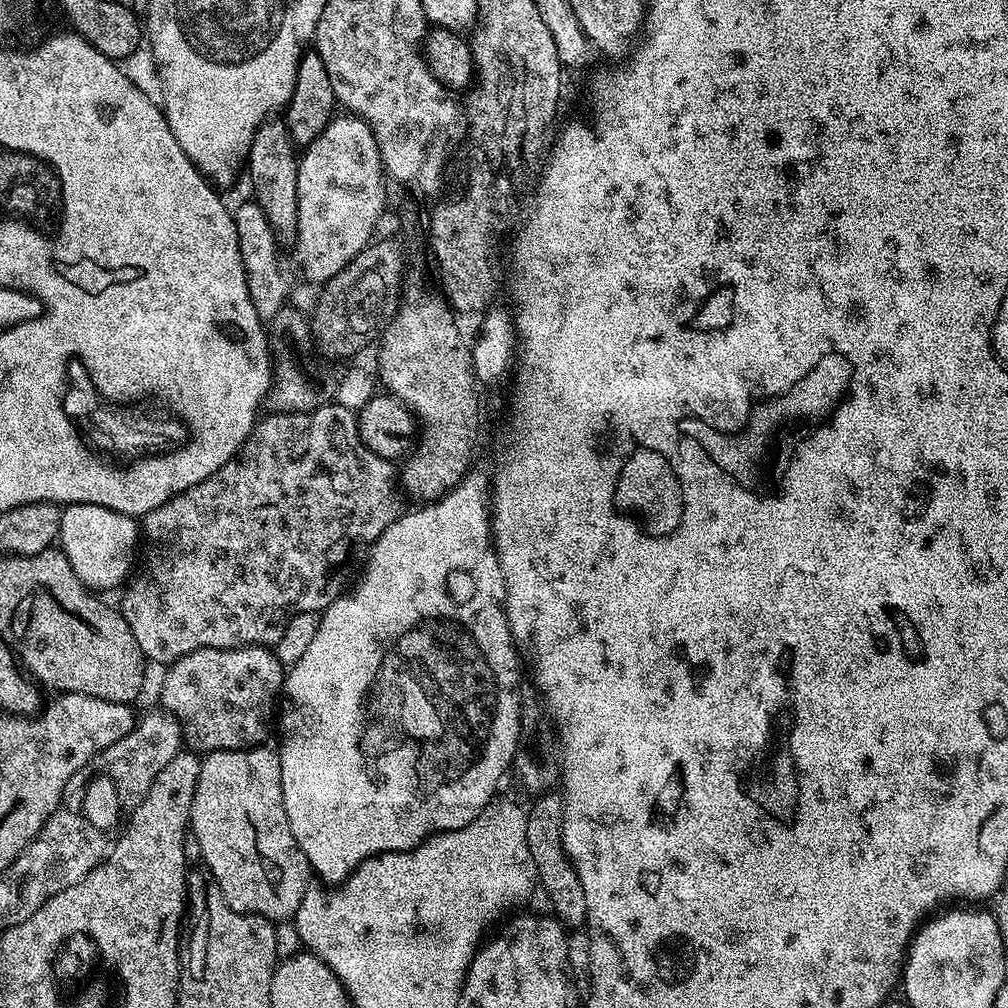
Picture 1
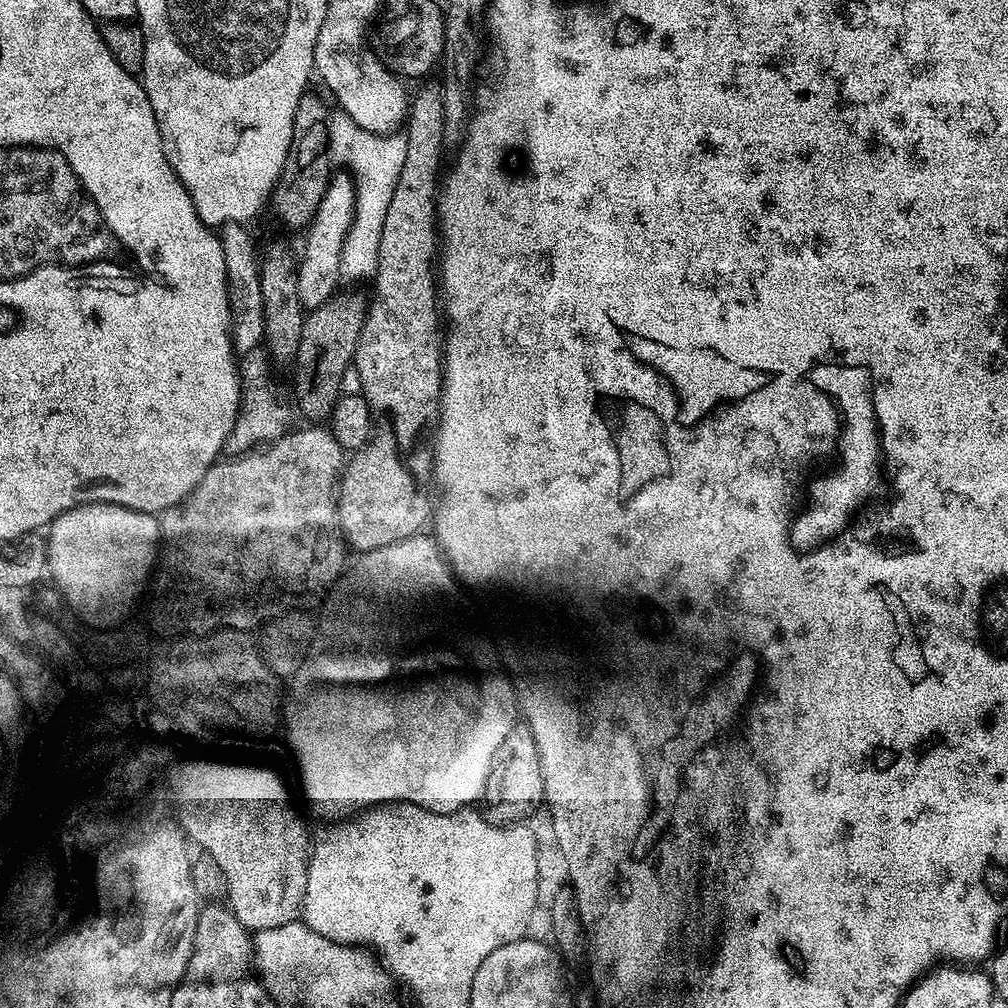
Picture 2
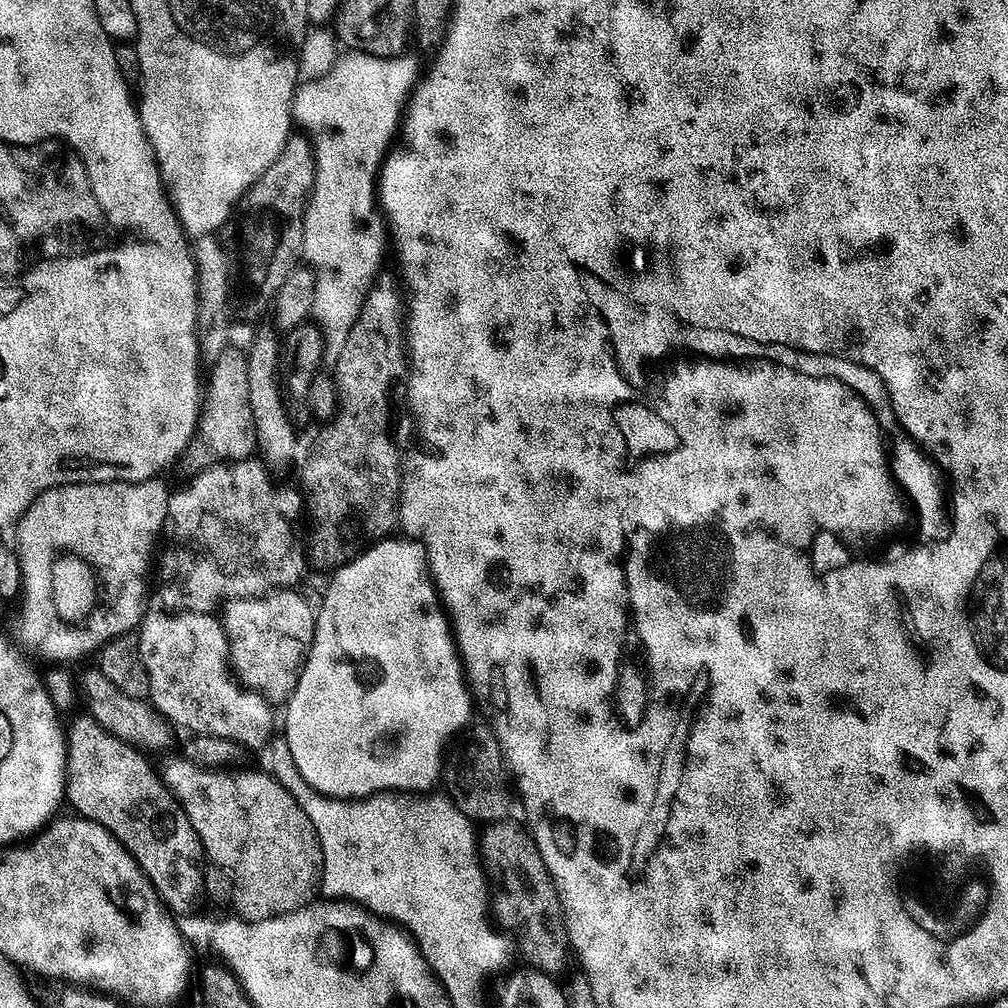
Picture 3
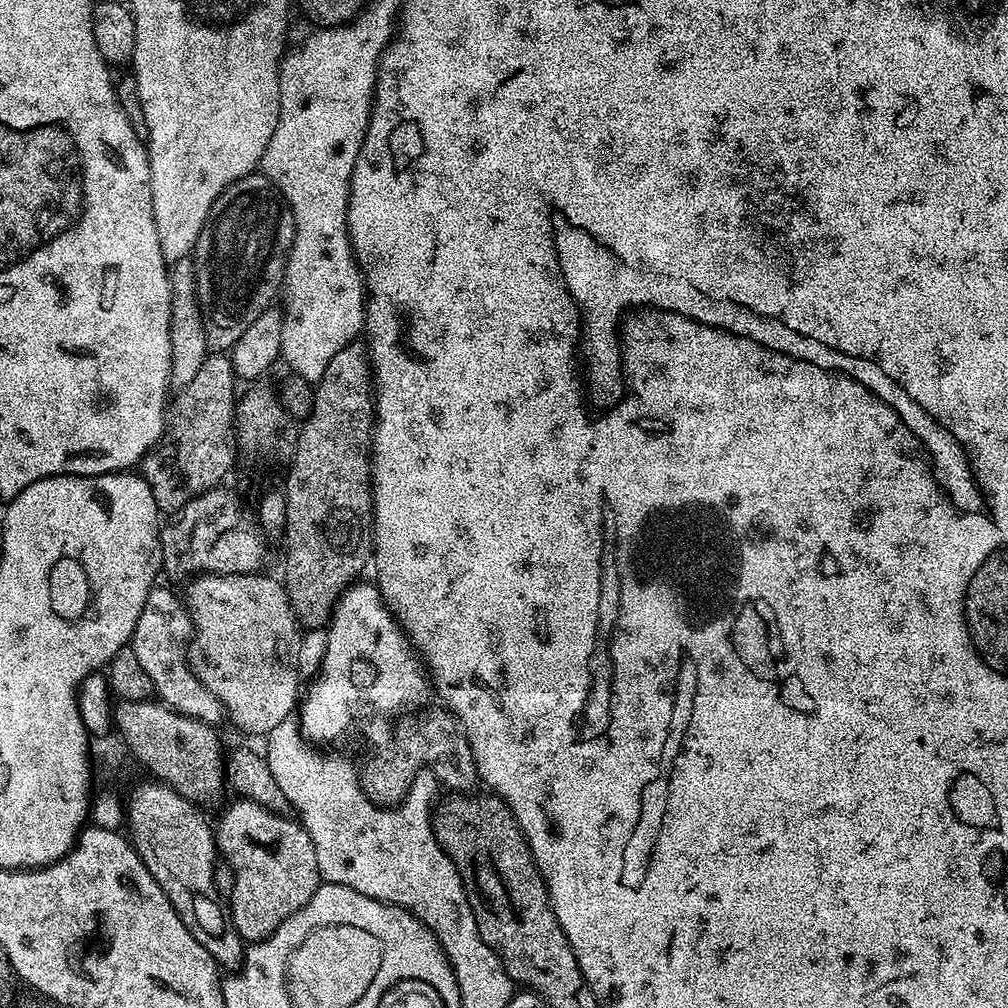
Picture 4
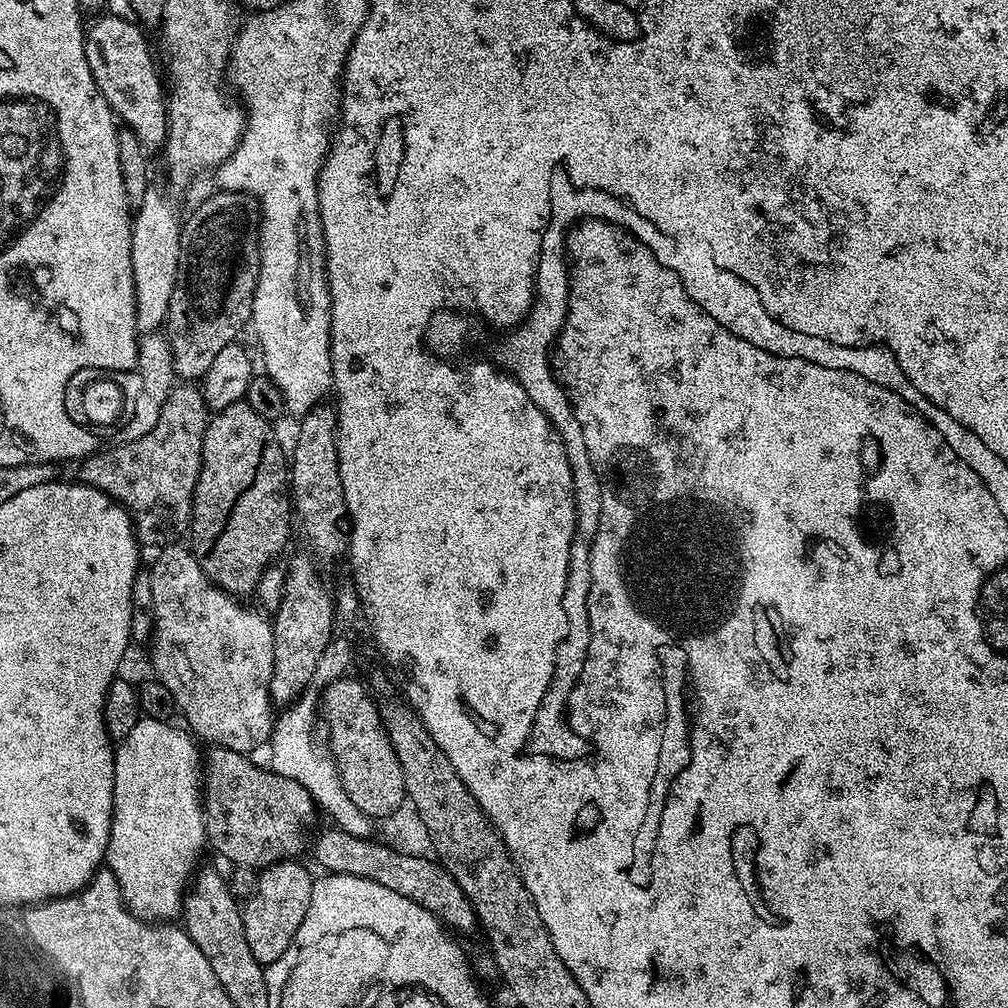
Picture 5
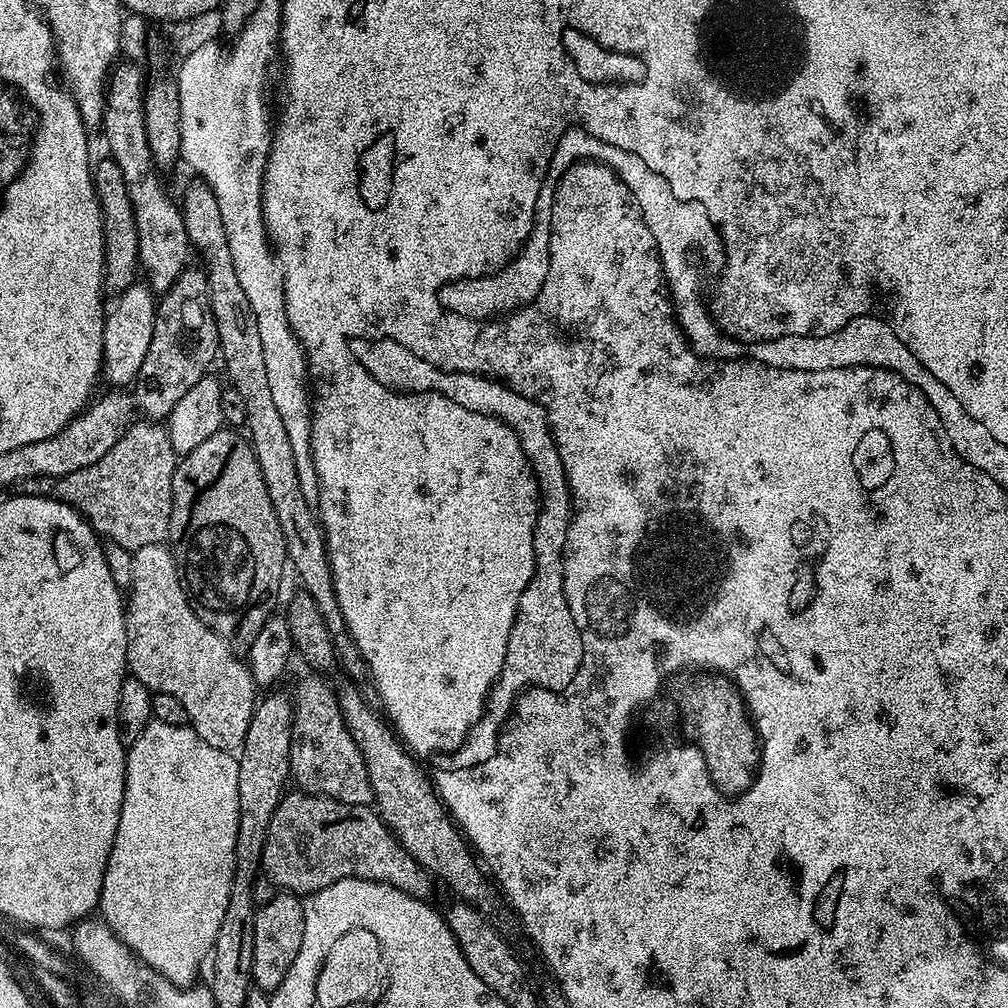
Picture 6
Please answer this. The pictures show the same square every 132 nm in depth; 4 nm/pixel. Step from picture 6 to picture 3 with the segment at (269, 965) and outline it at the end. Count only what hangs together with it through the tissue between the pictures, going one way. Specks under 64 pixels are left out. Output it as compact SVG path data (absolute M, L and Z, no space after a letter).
M183 758L176 760L168 760L164 764L164 772L162 771L162 779L165 787L172 793L173 798L177 801L182 811L185 812L186 818L190 820L191 826L198 834L203 848L203 855L207 857L213 864L227 870L232 879L232 904L237 908L239 919L242 920L265 920L266 918L274 918L296 912L299 908L307 908L313 903L312 895L317 895L320 887L320 866L324 859L320 853L320 843L316 837L314 826L310 822L310 818L306 818L306 814L302 810L302 806L298 806L296 799L286 791L276 781L276 779L266 772L253 770L253 772L226 772L217 768L199 768L199 766L190 763Z

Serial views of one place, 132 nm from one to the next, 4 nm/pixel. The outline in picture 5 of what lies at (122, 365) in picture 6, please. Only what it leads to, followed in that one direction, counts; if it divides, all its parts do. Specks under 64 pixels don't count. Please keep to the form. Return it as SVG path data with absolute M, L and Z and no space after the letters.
M149 190L132 221L132 277L136 291L136 331L157 331L167 321L170 298L178 278L182 215L164 192Z

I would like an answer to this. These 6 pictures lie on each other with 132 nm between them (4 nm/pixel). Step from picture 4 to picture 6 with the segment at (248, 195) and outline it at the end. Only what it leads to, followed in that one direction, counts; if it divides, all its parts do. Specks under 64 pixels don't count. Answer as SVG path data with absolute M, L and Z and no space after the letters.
M189 266L184 273L170 286L170 290L159 297L156 305L156 321L154 334L150 338L150 350L146 350L146 358L142 361L142 370L138 370L134 381L134 404L145 412L152 422L163 421L178 406L178 402L186 395L186 390L203 376L209 375L212 363L217 363L220 343L218 342L218 326L214 322L214 314L210 308L208 297L208 275L203 267Z

